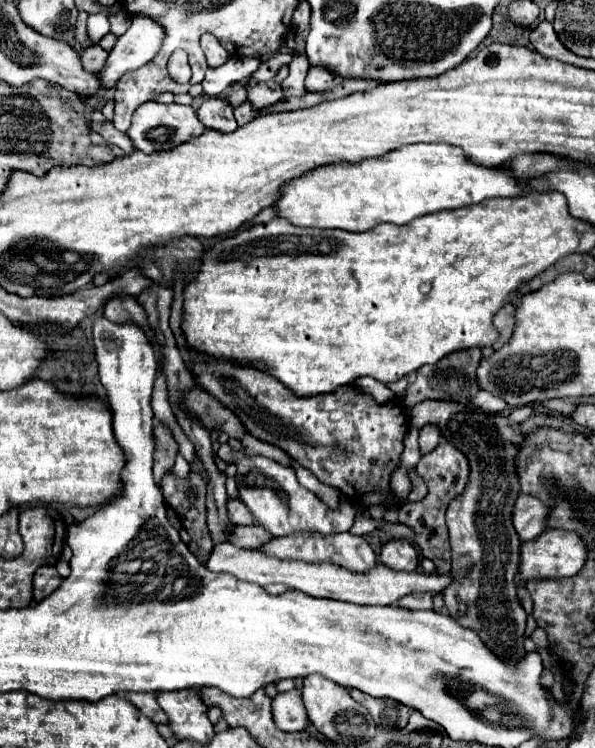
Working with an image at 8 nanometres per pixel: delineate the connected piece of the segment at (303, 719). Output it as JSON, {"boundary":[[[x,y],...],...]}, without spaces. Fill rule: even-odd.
{"boundary":[[[291,689],[287,693],[275,695],[273,717],[275,717],[275,725],[279,725],[279,729],[283,731],[305,731],[309,719],[301,701],[301,691]]]}

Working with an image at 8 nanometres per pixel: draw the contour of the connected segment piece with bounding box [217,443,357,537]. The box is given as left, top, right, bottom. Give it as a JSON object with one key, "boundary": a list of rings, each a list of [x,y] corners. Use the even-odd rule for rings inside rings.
{"boundary":[[[227,443],[219,445],[217,457],[221,457],[225,463],[237,465],[235,479],[237,479],[241,501],[251,509],[253,517],[275,537],[299,533],[299,531],[317,531],[321,535],[331,535],[331,533],[341,533],[351,529],[357,511],[353,506],[347,507],[350,502],[342,501],[337,509],[327,507],[315,493],[299,485],[295,471],[291,467],[261,455],[247,455],[243,449],[235,451]]]}

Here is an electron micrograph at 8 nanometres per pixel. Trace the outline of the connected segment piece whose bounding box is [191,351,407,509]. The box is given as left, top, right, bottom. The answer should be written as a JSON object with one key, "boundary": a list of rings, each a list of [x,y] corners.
{"boundary":[[[191,351],[191,357],[195,379],[205,391],[217,397],[229,411],[239,417],[247,433],[283,449],[291,459],[299,461],[303,467],[315,473],[319,481],[339,489],[345,497],[361,507],[385,505],[387,509],[397,509],[403,505],[403,501],[399,501],[391,493],[391,475],[401,463],[403,439],[407,433],[407,415],[401,401],[379,405],[373,397],[363,395],[353,387],[343,387],[337,389],[337,393],[325,393],[323,397],[307,397],[307,401],[303,401],[303,397],[295,397],[291,389],[287,389],[281,381],[275,381],[273,377],[267,377],[267,373],[259,373],[257,369],[235,367],[229,361],[215,361],[195,351]]]}

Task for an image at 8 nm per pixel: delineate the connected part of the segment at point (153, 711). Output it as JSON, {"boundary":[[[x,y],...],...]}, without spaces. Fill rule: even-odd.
{"boundary":[[[125,693],[125,697],[143,713],[147,715],[153,723],[169,723],[167,715],[163,713],[163,709],[157,703],[157,695],[155,693]]]}

